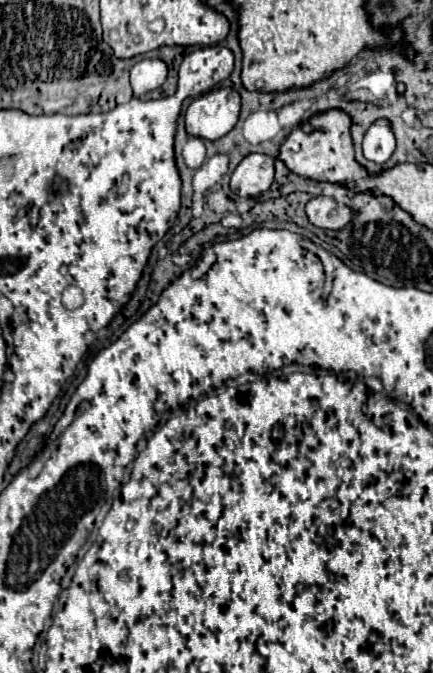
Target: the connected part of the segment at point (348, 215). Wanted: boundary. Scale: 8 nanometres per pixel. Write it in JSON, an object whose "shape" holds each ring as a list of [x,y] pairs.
{"shape":[[[318,196],[310,200],[306,204],[306,214],[314,226],[328,228],[328,230],[344,228],[354,218],[354,212],[350,208],[338,206],[334,200],[326,196]]]}

